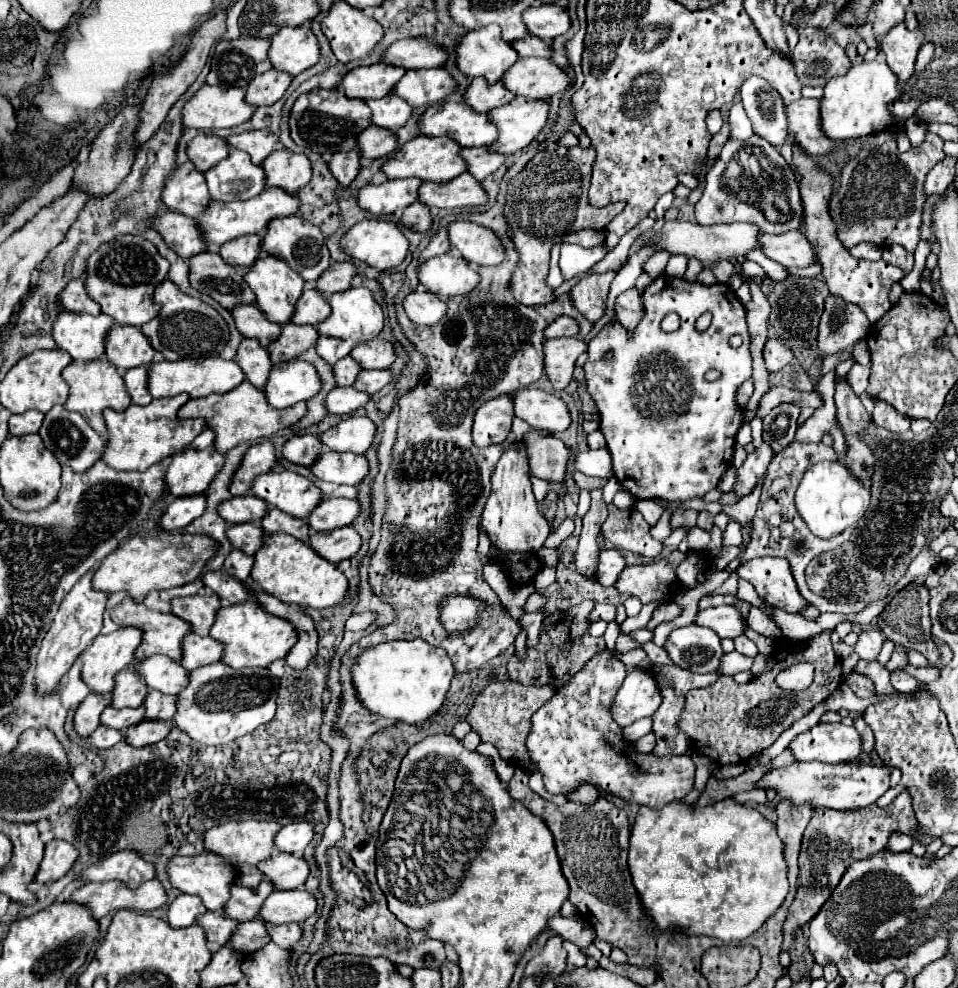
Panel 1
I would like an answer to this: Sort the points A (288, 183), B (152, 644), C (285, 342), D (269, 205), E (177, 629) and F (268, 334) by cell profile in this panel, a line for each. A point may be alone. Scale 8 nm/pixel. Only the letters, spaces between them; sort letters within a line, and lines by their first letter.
A
B E
C
D
F

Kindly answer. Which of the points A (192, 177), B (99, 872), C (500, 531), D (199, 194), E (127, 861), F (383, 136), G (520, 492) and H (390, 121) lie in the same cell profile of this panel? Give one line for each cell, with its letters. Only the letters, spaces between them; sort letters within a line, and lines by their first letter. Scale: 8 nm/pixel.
A D
B E
C G
F
H

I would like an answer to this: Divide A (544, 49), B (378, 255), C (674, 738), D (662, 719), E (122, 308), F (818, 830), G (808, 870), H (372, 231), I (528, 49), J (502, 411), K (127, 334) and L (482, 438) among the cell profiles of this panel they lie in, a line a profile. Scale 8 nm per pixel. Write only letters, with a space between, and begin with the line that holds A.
A I
B H
C D
E
F G
J L
K

